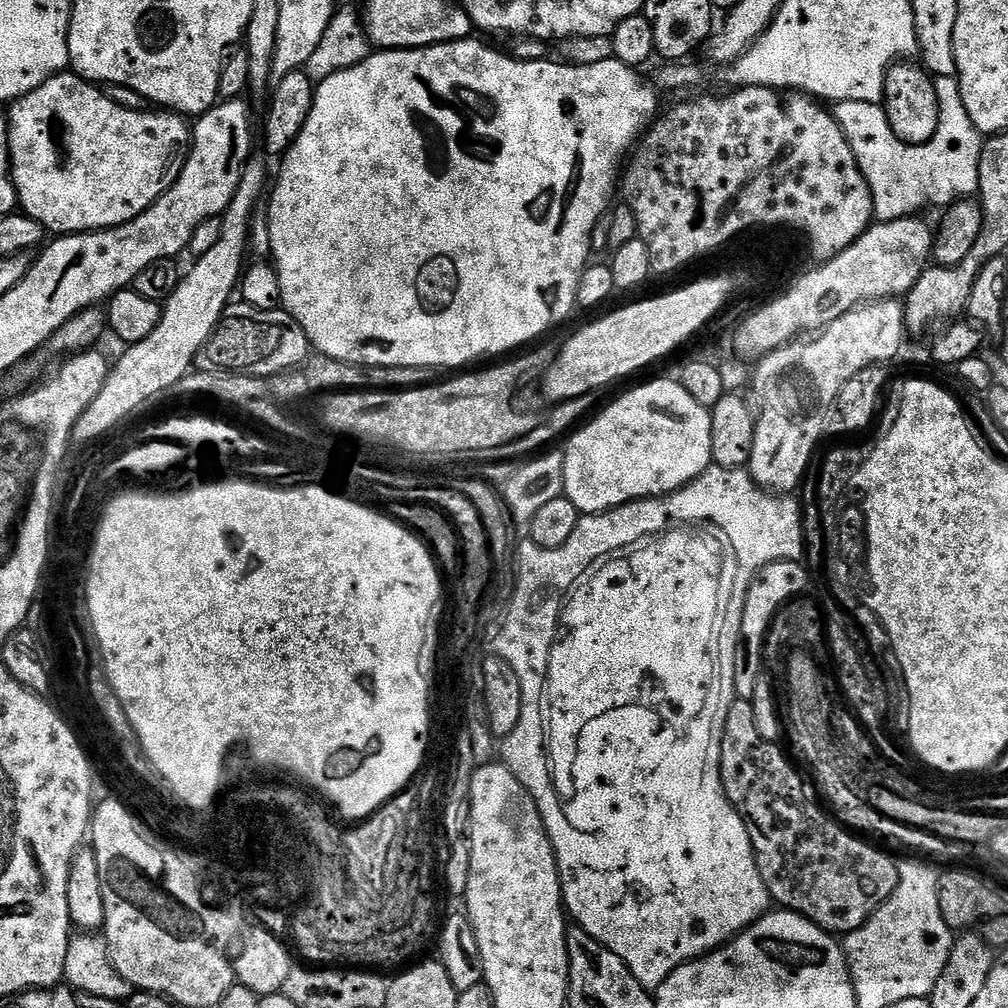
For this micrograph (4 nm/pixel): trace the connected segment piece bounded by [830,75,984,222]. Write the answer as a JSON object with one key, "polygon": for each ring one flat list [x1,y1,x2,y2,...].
{"polygon":[[955,75,940,76,935,81,935,86,936,92,941,97,940,121,934,138,924,144,908,144,900,140,890,126,883,104,837,100,831,105,831,114,838,122,838,126,842,126,842,134,846,134,846,142,850,150,854,150,854,158,870,186,877,221,900,220,904,216,919,213,919,208,924,208,927,204,947,206,956,203,957,200,975,197,980,191,978,162,980,152,984,149,984,140,982,133,974,126,970,114,966,114,966,102,962,102,959,79]]}

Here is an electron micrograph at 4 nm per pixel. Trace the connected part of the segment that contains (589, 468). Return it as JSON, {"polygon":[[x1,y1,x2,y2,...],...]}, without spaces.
{"polygon":[[679,379,640,384,609,408,602,408,571,433,572,441,563,449,563,495,578,506,581,514,608,512,635,500,668,496,712,464,711,411,698,406]]}

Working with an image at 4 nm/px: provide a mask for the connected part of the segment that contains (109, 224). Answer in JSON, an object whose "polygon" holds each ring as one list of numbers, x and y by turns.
{"polygon":[[68,70,61,72,59,76,51,76,49,80,42,82,42,86,30,90,30,94,26,94,21,100,11,101,7,109,8,149,12,155,12,181,16,187,16,199,23,215,34,218,52,234,99,232,106,228,116,228,119,224,129,224,134,218,141,216,166,189,174,186,178,174,182,174,182,166,186,162,192,142,192,130,183,115,171,110,152,111,156,112,139,112,118,106,118,102,110,102,107,91,101,90,95,83,80,79]]}

